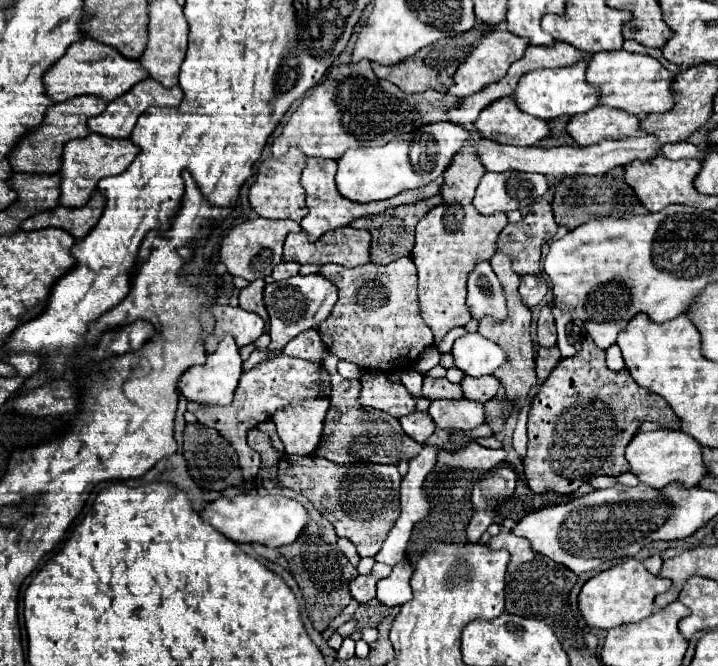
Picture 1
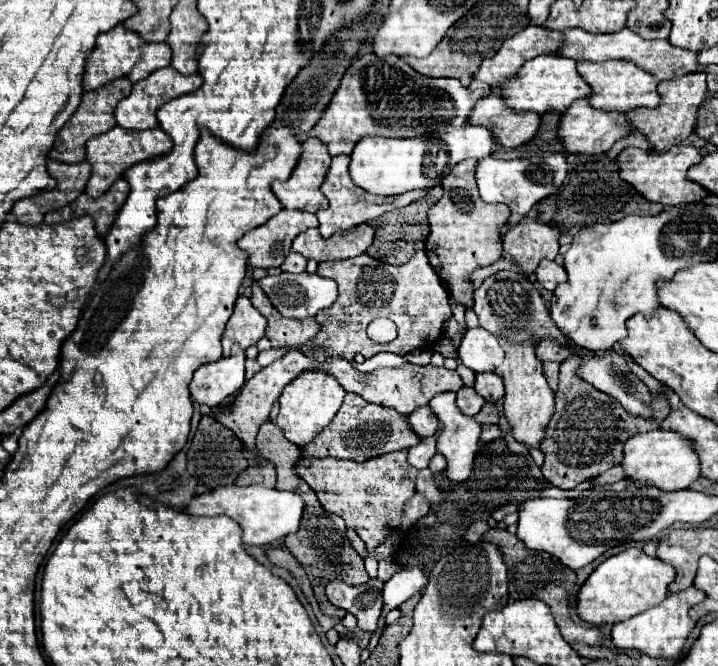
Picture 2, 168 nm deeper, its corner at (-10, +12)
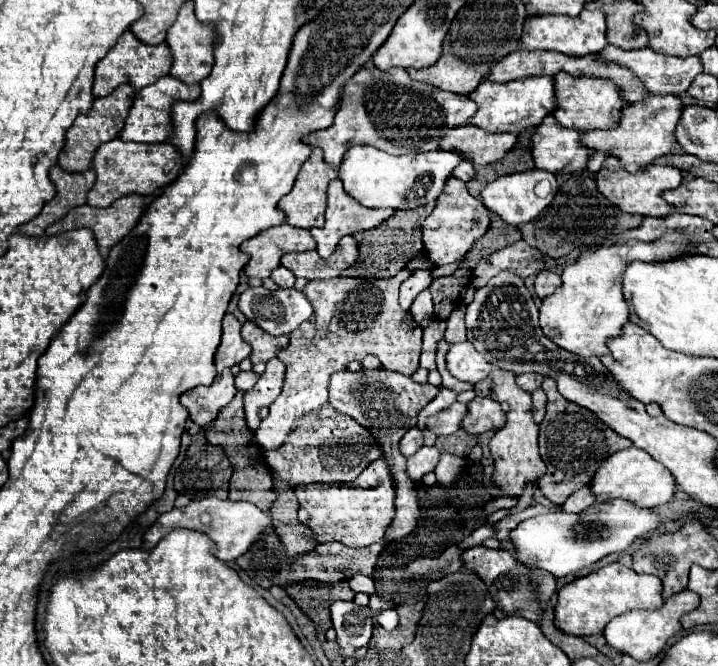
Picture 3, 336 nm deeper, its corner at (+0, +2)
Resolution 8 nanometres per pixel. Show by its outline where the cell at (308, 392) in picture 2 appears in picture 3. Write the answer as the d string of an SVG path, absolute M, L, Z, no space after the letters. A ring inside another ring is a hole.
M404 268L394 278L386 280L360 280L360 278L334 278L312 280L304 286L302 294L310 300L314 314L296 328L288 338L288 346L278 352L286 366L286 380L282 394L272 402L268 416L260 422L256 440L262 448L280 448L288 432L294 430L296 420L328 402L328 382L338 370L344 370L352 360L362 362L364 356L374 354L384 368L412 376L418 370L422 352L422 328L412 316L400 310L398 288L410 276Z

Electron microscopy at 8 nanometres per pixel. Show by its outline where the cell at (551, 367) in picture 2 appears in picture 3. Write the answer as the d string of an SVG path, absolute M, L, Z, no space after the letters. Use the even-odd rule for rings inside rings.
M536 390L532 394L532 412L534 412L534 422L540 424L546 412L546 394L542 390Z

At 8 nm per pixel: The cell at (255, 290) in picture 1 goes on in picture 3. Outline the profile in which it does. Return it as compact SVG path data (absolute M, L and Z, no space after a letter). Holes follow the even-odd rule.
M246 322L242 326L242 338L252 346L252 354L250 354L252 372L258 376L264 372L266 362L272 360L284 346L288 346L288 336L274 338L270 334L264 334L264 330L256 328L252 322Z

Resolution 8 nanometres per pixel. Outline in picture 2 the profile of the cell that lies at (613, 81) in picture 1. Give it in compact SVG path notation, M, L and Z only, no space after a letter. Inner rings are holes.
M604 60L604 62L578 62L580 76L590 84L590 104L600 110L616 110L616 112L630 112L634 108L646 106L656 108L660 104L658 94L658 80L652 72L646 72L644 68L638 68L630 60Z

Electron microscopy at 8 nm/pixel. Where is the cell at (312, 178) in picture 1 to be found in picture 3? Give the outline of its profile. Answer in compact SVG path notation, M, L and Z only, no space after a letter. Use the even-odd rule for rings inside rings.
M340 180L330 182L328 186L328 210L326 210L326 226L324 228L312 228L312 236L318 244L316 252L322 258L328 258L334 248L338 246L342 236L352 236L362 230L372 230L380 226L386 218L390 218L394 210L380 208L364 208L354 198L350 198Z

